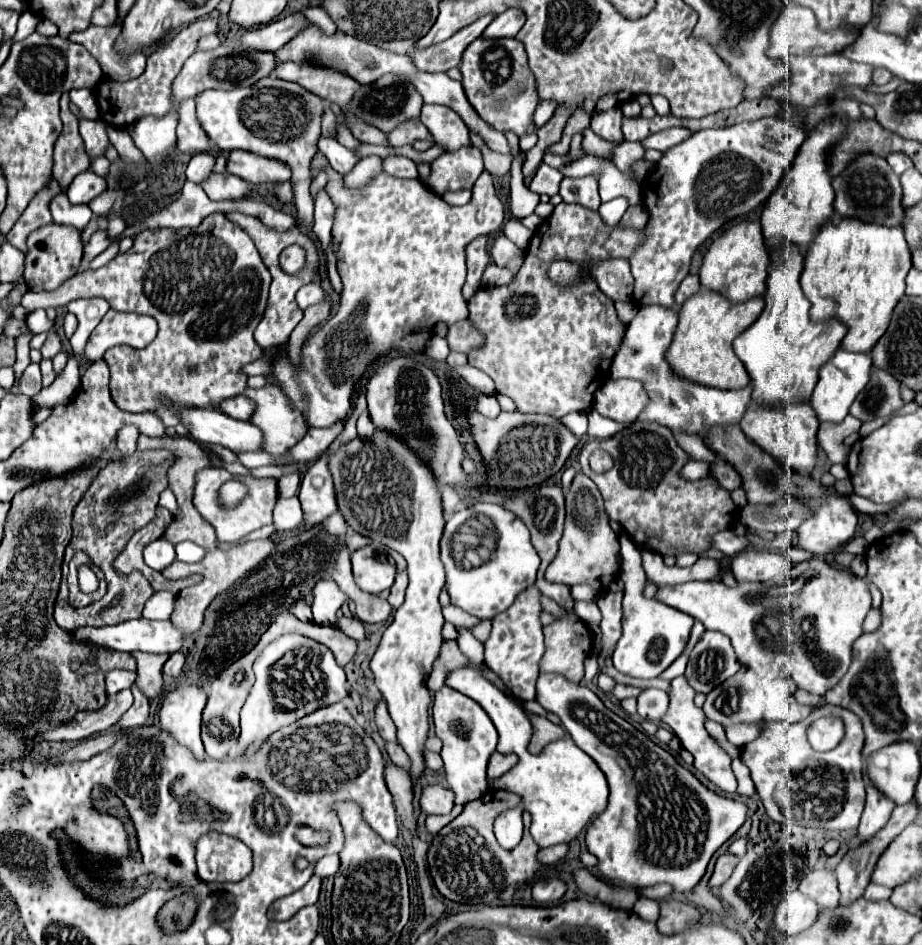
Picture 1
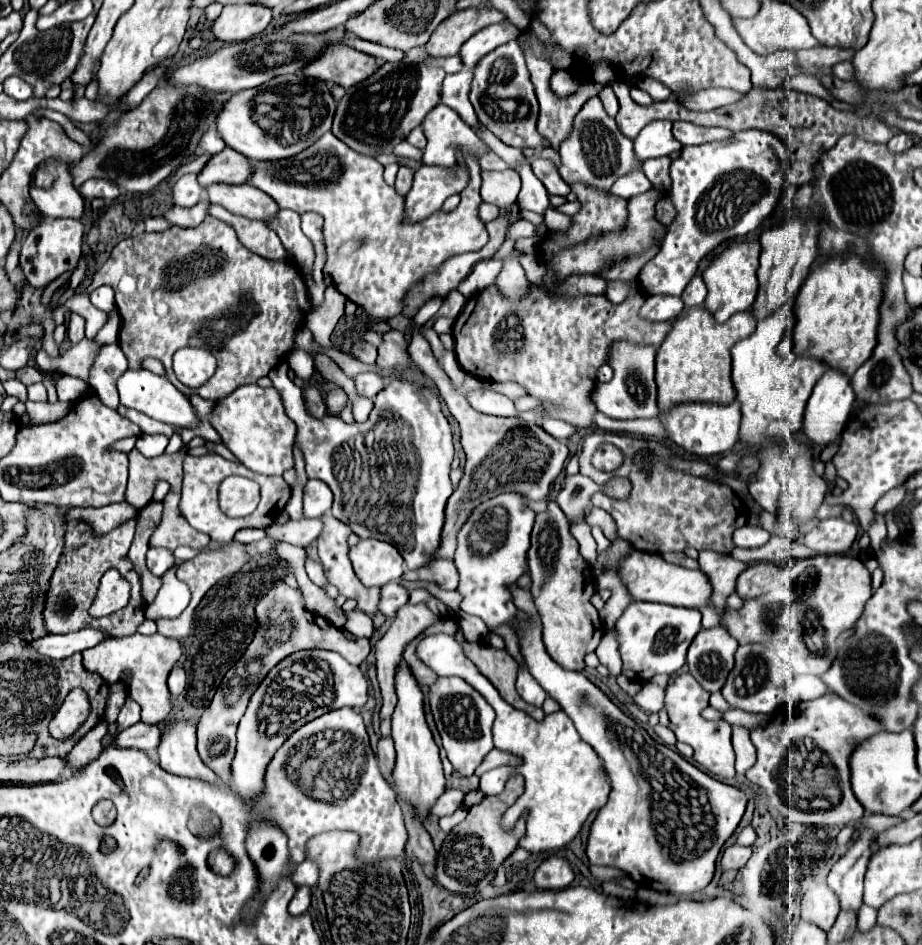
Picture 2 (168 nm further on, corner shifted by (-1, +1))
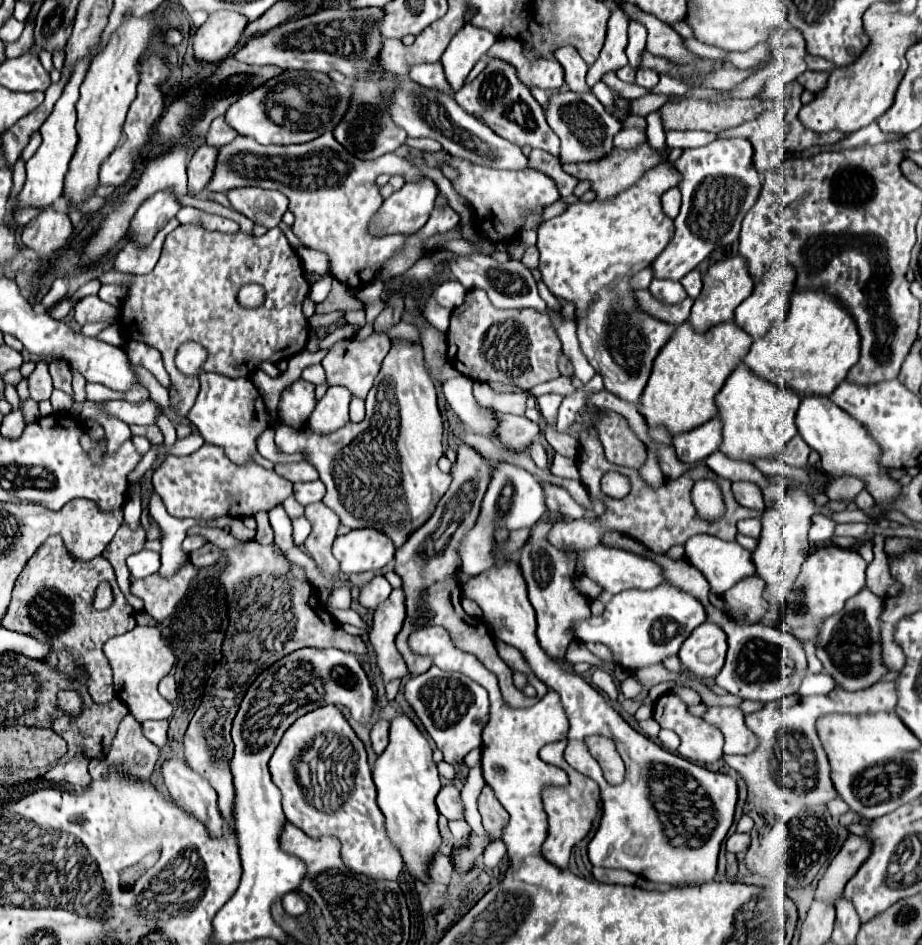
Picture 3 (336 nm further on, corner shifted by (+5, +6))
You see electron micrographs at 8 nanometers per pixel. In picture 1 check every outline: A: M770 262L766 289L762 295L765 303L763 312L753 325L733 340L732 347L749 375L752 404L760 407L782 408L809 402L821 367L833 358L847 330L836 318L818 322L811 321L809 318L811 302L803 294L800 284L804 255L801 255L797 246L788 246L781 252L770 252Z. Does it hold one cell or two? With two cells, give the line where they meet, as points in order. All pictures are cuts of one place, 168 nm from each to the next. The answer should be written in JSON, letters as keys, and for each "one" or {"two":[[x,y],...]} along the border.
{"A":"one"}

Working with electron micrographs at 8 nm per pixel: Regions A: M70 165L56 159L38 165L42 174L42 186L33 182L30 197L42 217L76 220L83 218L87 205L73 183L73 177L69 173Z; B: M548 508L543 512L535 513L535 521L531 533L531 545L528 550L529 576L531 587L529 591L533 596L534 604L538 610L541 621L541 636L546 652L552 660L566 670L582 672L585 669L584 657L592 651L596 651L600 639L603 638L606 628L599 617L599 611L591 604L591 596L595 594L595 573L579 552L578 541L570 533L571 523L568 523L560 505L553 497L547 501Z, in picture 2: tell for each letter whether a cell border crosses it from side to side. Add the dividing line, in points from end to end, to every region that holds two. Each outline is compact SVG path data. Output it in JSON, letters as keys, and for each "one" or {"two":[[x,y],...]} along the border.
{"A":"one","B":"one"}

